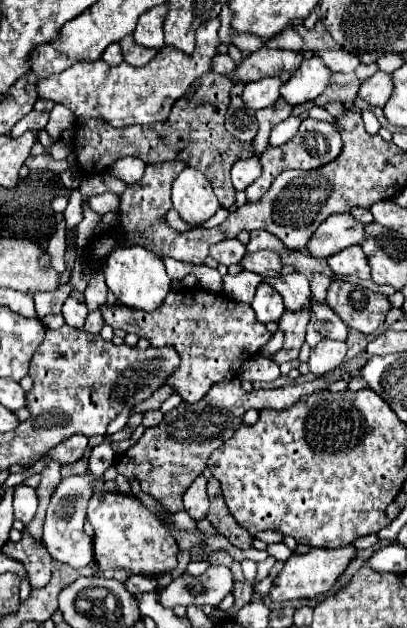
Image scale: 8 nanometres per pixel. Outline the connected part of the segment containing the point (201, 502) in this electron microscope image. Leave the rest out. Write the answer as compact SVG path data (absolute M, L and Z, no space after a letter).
M199 475L191 487L187 489L187 493L183 495L183 503L185 503L185 511L189 513L189 517L193 521L201 521L207 517L207 479L203 475Z

